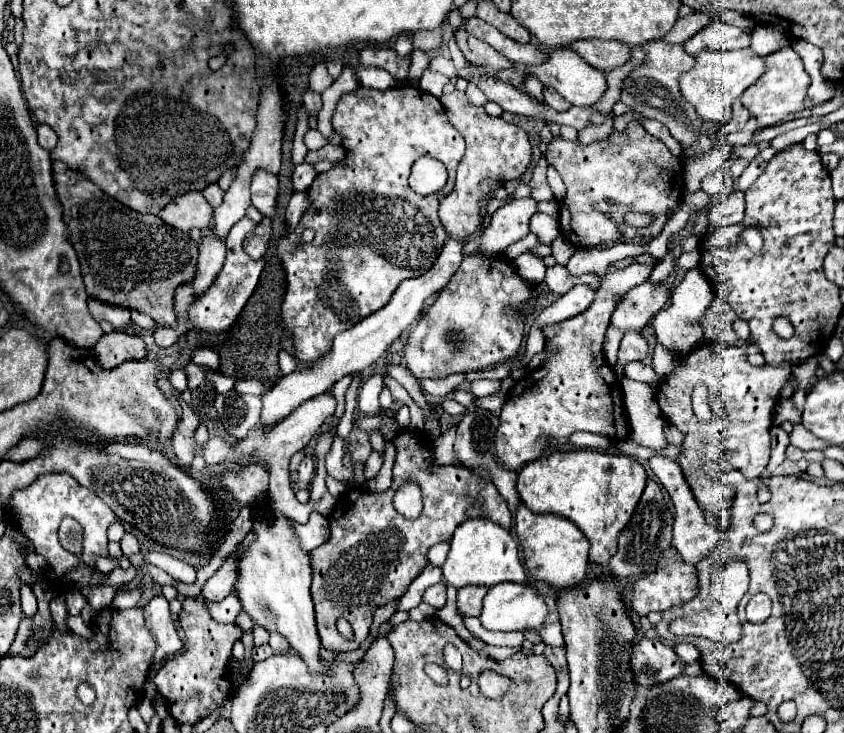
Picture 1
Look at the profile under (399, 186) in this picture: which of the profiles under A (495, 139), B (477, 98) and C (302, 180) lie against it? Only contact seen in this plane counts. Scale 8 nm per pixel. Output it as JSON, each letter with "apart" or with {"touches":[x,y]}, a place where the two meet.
{"A":{"touches":[456,167]},"B":"apart","C":{"touches":[311,182]}}

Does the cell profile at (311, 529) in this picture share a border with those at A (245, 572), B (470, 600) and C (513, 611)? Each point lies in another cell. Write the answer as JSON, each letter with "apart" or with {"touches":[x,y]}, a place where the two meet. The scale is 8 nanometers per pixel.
{"A":{"touches":[297,538]},"B":"apart","C":"apart"}

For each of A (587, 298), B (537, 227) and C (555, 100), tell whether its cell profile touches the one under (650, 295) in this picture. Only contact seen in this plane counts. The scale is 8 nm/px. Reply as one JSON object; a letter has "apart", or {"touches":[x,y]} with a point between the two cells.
{"A":"apart","B":"apart","C":"apart"}

